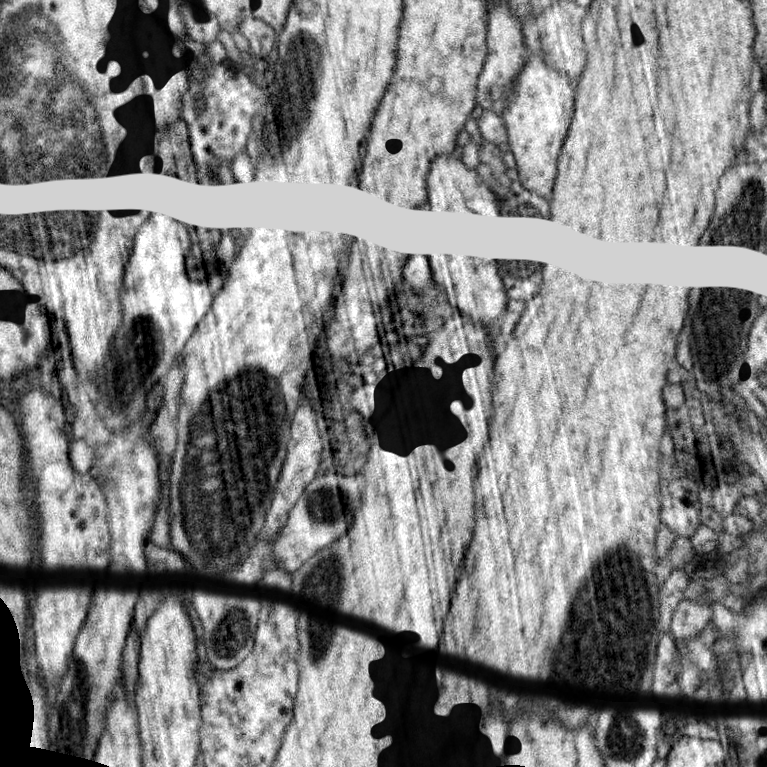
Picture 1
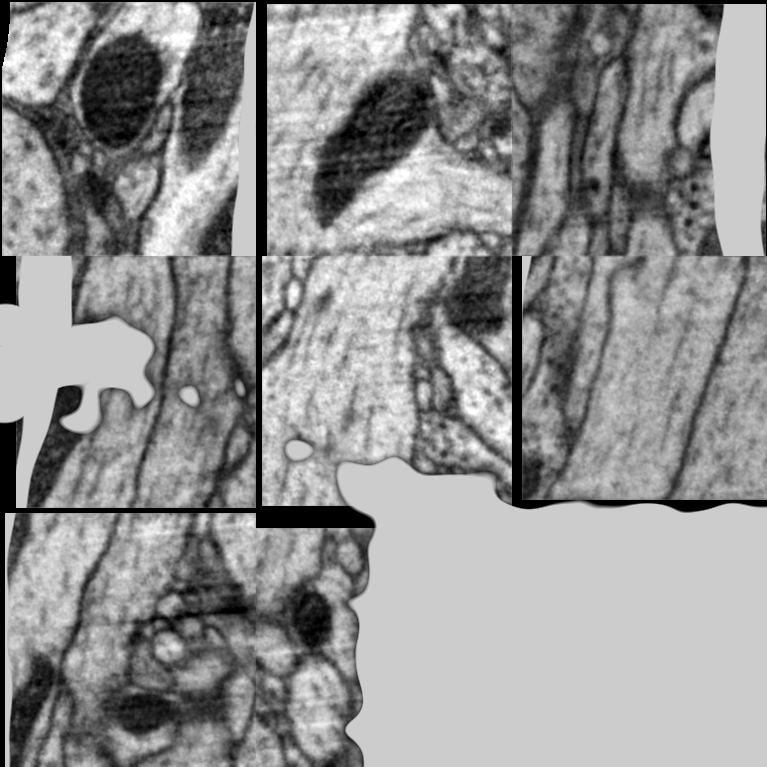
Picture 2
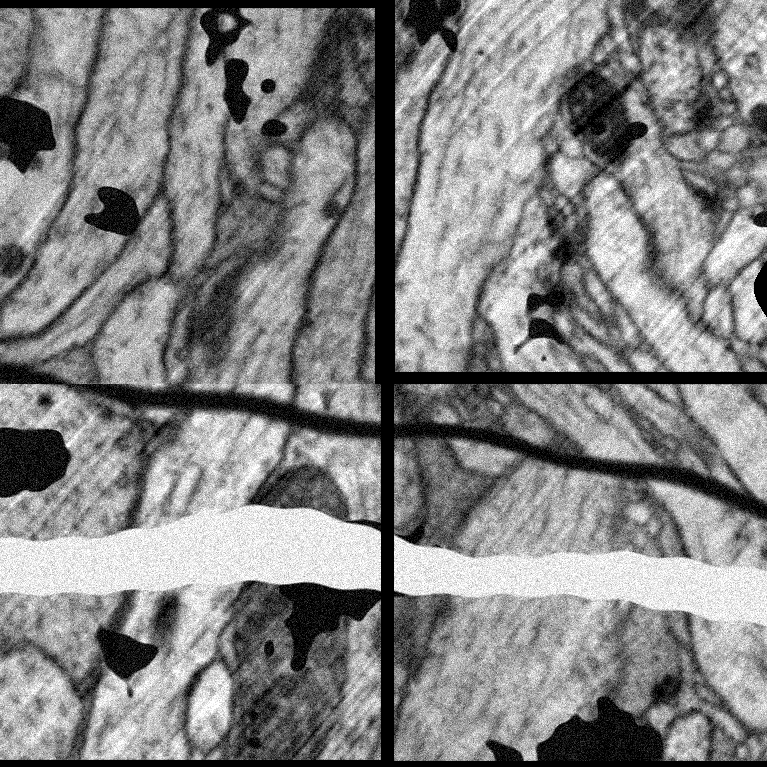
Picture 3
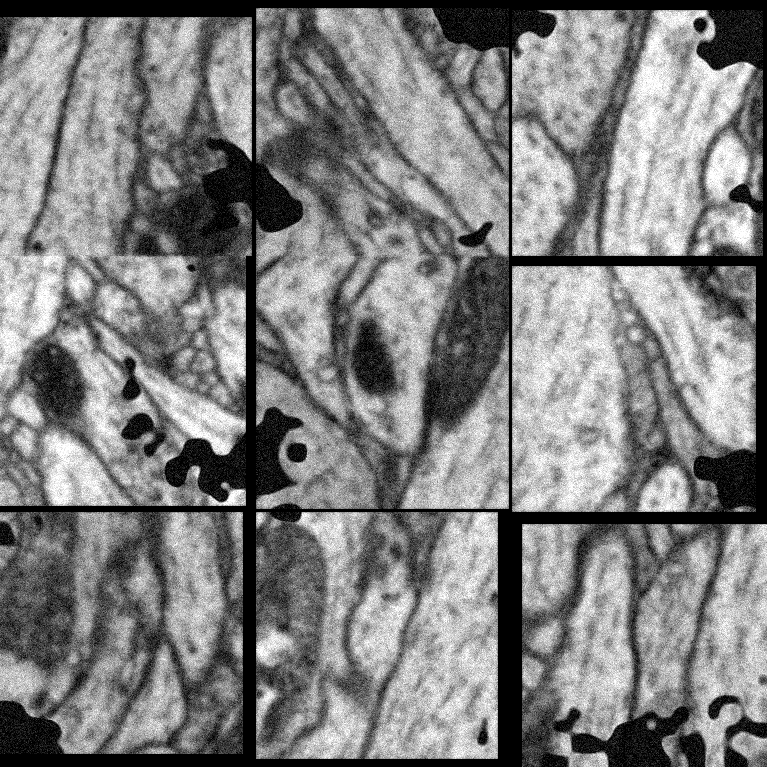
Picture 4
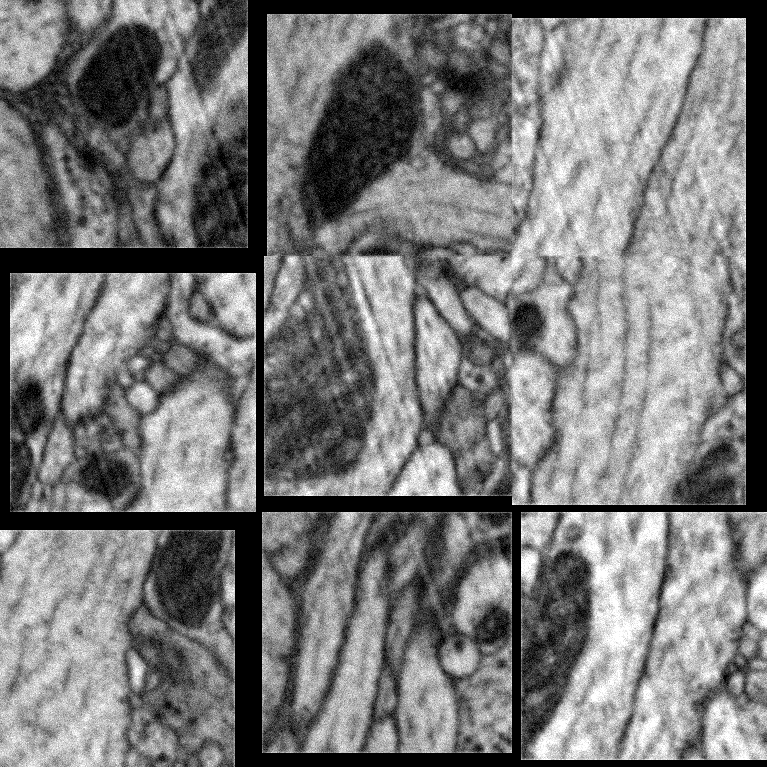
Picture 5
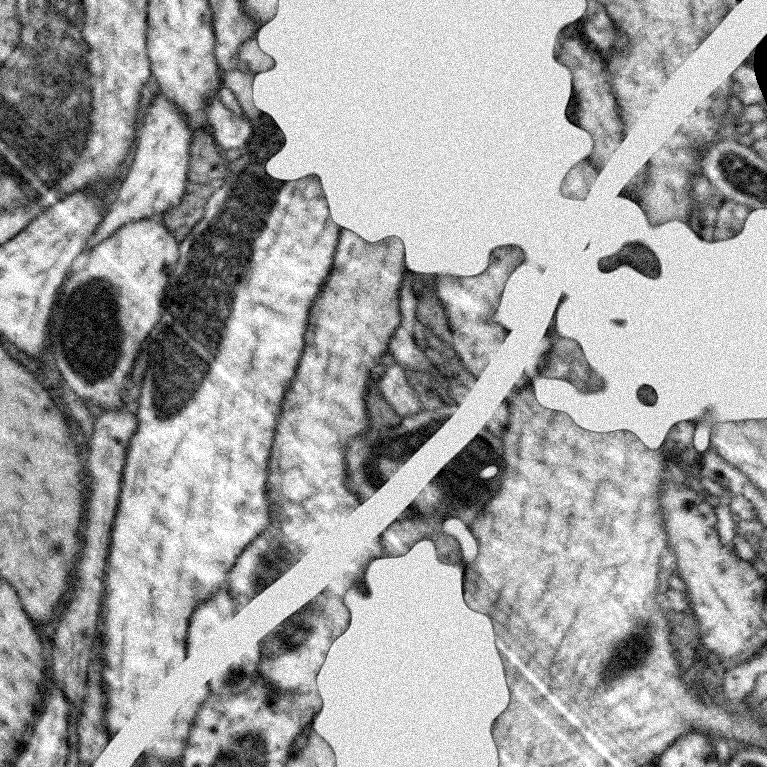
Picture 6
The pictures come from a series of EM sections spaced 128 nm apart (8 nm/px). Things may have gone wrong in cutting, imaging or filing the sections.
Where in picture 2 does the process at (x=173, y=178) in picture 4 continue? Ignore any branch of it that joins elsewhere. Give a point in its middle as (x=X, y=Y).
(x=169, y=647)

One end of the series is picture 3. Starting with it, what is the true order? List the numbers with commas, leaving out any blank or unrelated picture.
3, 4, 6, 2, 5, 1

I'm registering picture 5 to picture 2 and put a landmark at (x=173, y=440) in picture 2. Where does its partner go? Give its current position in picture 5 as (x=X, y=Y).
(x=666, y=691)

